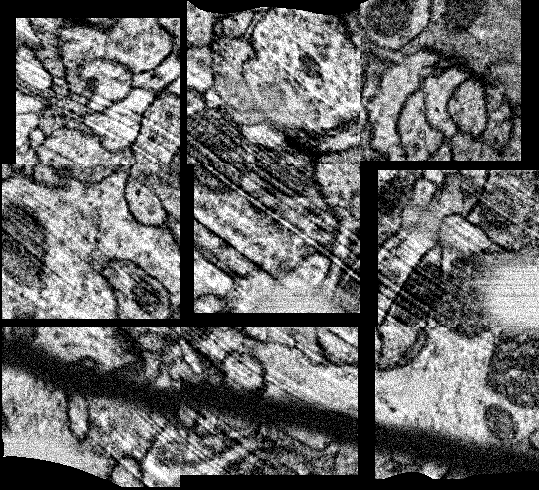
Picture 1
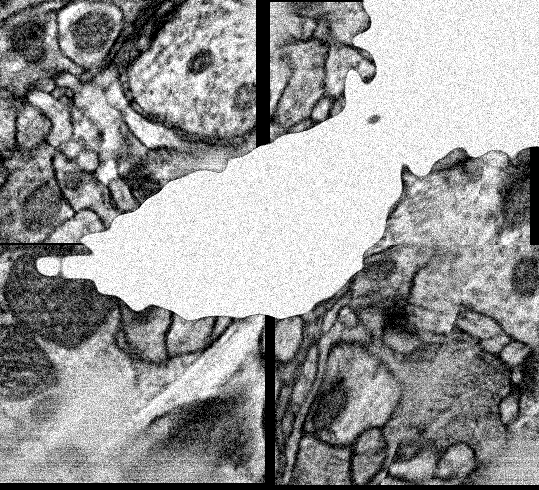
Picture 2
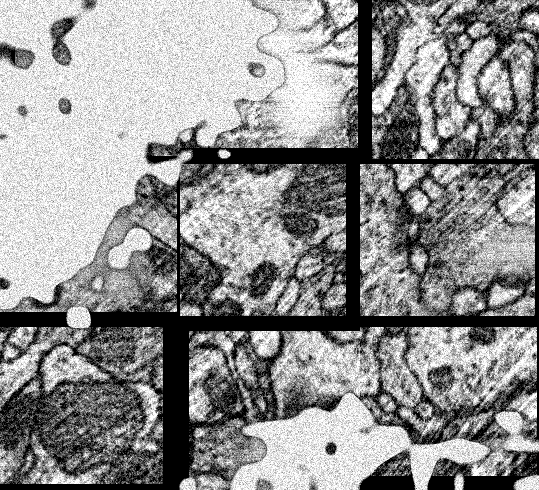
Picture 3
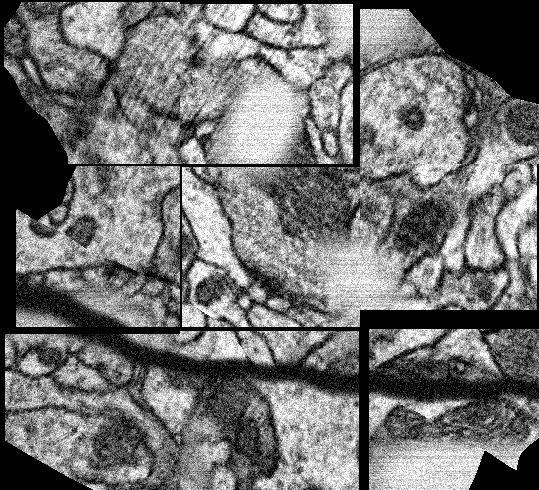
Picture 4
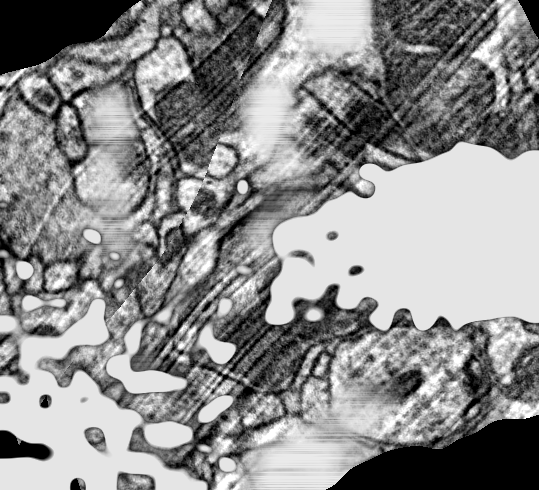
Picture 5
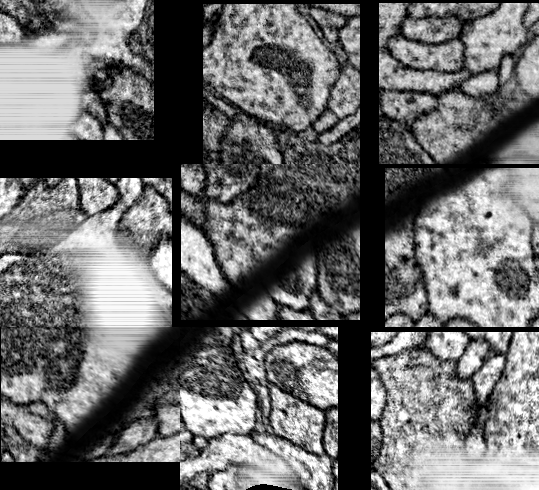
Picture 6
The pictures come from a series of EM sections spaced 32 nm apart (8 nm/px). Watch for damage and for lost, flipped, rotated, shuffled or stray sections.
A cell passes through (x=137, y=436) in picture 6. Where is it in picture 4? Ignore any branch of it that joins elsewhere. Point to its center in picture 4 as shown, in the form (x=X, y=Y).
(x=222, y=483)

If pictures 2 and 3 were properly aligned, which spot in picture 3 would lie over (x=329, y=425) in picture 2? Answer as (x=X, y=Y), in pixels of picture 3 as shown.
(x=216, y=405)

